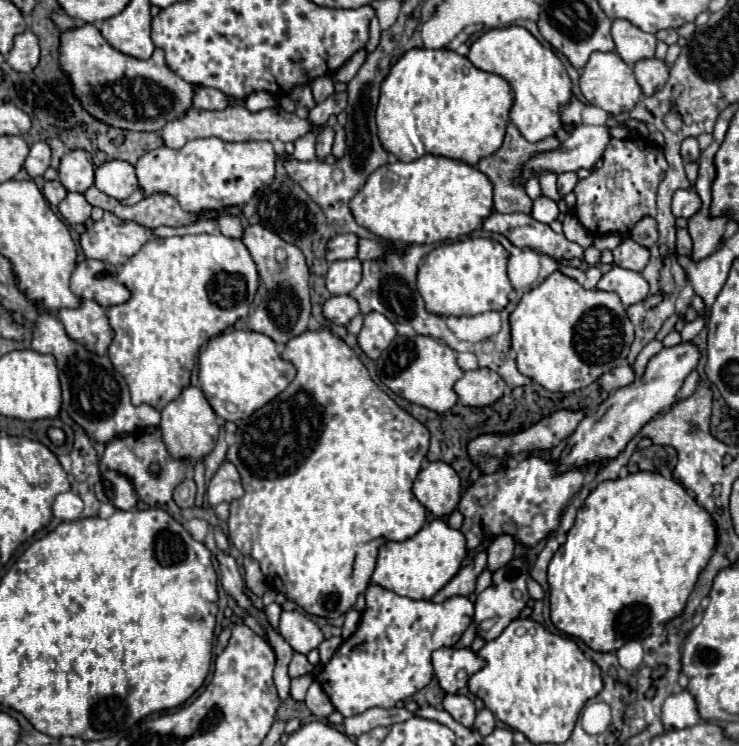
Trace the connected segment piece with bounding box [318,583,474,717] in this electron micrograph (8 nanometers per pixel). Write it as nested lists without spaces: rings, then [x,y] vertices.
[[[374,583],[368,585],[364,595],[366,595],[366,607],[362,611],[358,629],[348,639],[342,641],[342,645],[328,661],[328,665],[324,665],[318,677],[334,709],[340,711],[344,717],[360,715],[370,707],[394,707],[398,701],[408,699],[416,691],[424,689],[434,677],[432,653],[440,647],[452,647],[468,629],[474,615],[474,605],[470,603],[468,597],[450,597],[442,603],[432,603],[424,599],[414,601],[408,597],[400,597]]]

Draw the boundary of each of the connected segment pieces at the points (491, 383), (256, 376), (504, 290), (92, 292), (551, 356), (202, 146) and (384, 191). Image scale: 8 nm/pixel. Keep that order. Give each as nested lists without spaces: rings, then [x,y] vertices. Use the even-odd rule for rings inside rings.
[[[492,369],[466,371],[464,377],[458,379],[454,385],[454,391],[460,397],[460,403],[468,407],[492,405],[496,399],[502,397],[504,389],[506,389],[504,379]]]
[[[228,331],[210,339],[206,349],[200,353],[198,367],[202,393],[216,415],[226,421],[250,417],[256,409],[280,395],[296,377],[294,365],[280,357],[276,343],[268,335],[254,331]]]
[[[472,237],[438,245],[424,257],[416,279],[416,287],[426,303],[426,311],[440,317],[502,311],[508,305],[508,295],[512,291],[506,275],[508,257],[508,251],[490,237]]]
[[[84,259],[72,273],[70,291],[82,299],[92,299],[102,307],[126,303],[130,291],[116,281],[116,267],[96,259]]]
[[[560,271],[518,301],[510,325],[518,371],[544,389],[560,393],[588,387],[606,371],[624,365],[634,341],[634,327],[616,293],[588,291]]]
[[[216,137],[192,139],[180,149],[158,147],[144,153],[136,165],[138,185],[144,197],[154,193],[172,195],[180,207],[188,213],[198,213],[202,209],[218,209],[228,205],[242,207],[252,201],[260,187],[274,183],[276,173],[276,153],[268,141],[244,141],[228,143]]]
[[[424,155],[416,161],[386,163],[350,199],[350,211],[358,225],[392,243],[440,243],[472,233],[492,213],[492,183],[468,163]]]

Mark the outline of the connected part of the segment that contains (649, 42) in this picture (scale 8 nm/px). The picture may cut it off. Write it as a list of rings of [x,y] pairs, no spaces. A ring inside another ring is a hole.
[[[614,19],[612,39],[616,43],[616,53],[628,65],[634,65],[640,59],[654,57],[656,37],[652,33],[640,31],[636,25],[632,25],[626,19]]]

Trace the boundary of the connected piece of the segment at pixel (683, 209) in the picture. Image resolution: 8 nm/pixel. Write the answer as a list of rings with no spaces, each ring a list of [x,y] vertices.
[[[680,189],[672,197],[672,213],[674,217],[690,219],[700,209],[700,197],[694,189]]]

